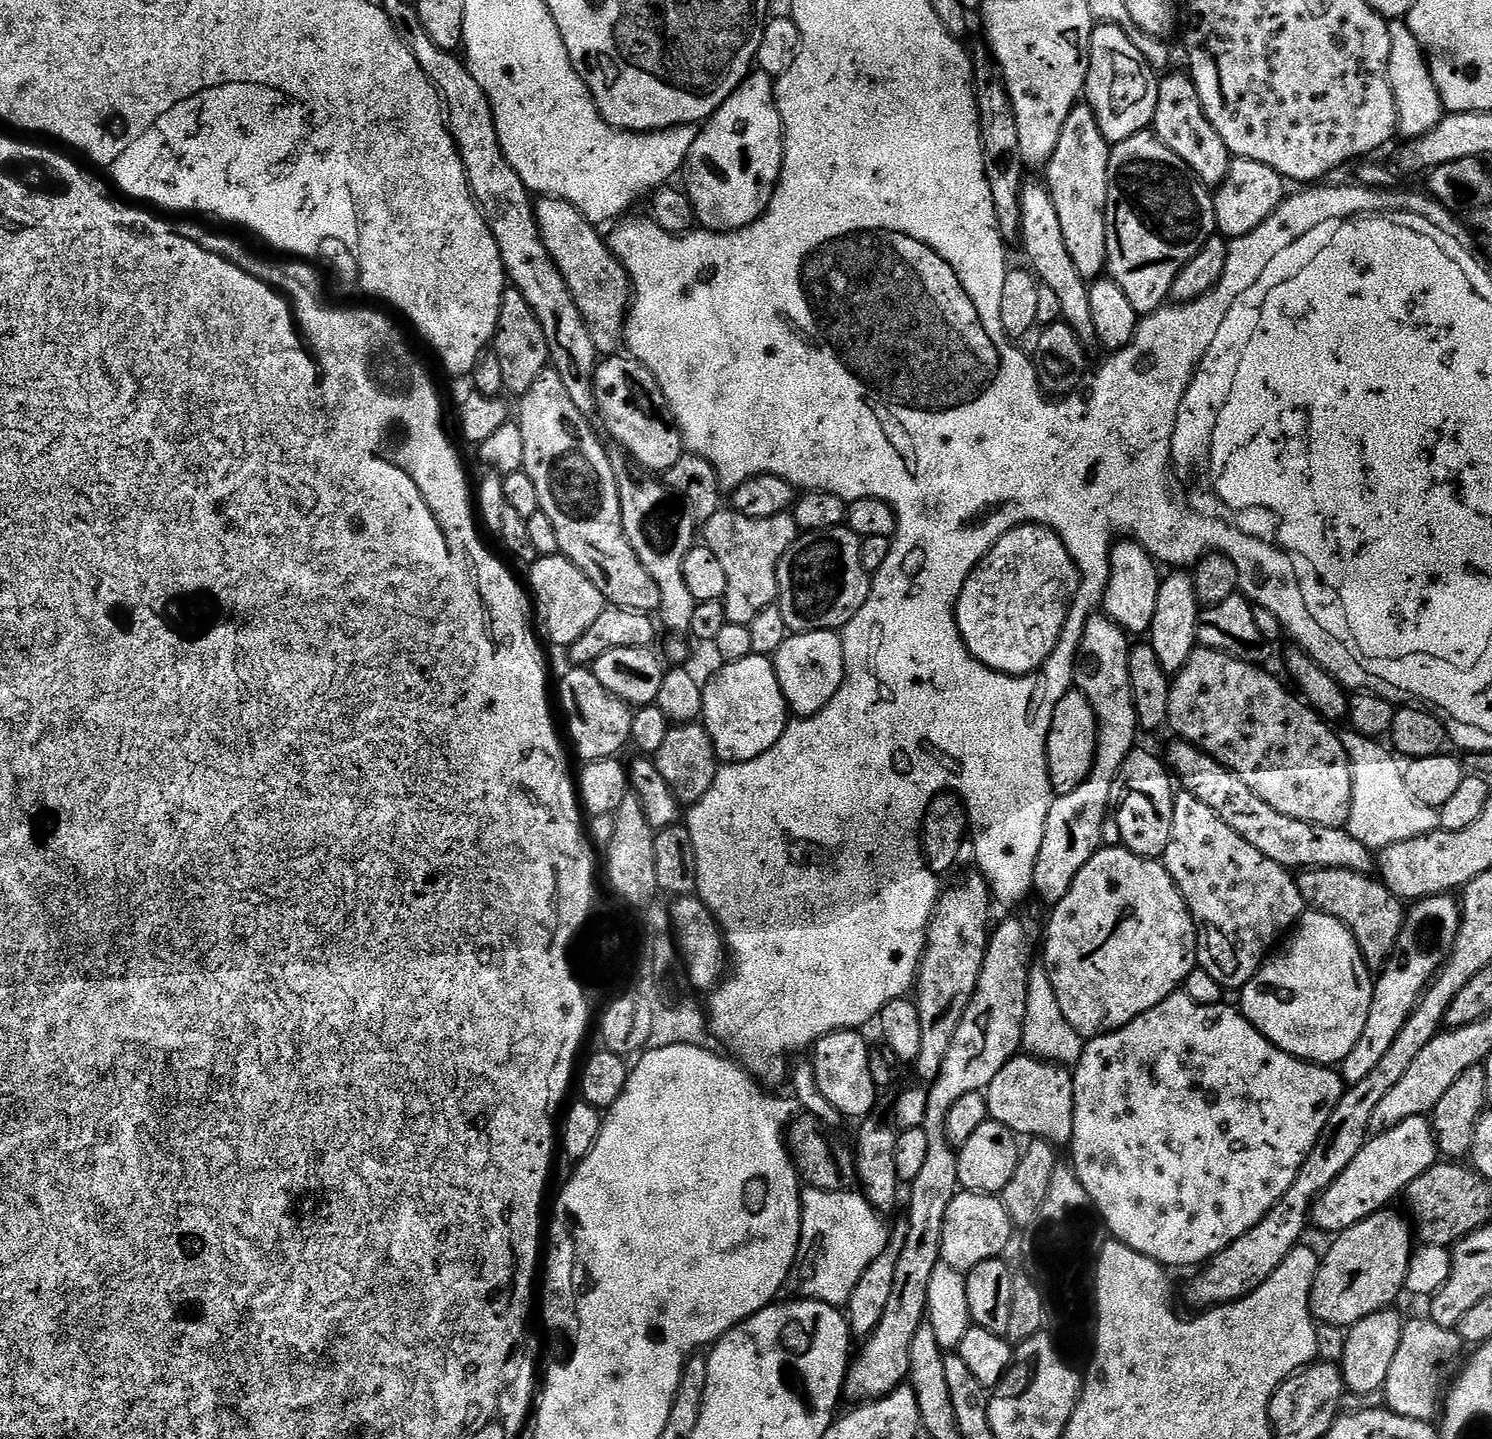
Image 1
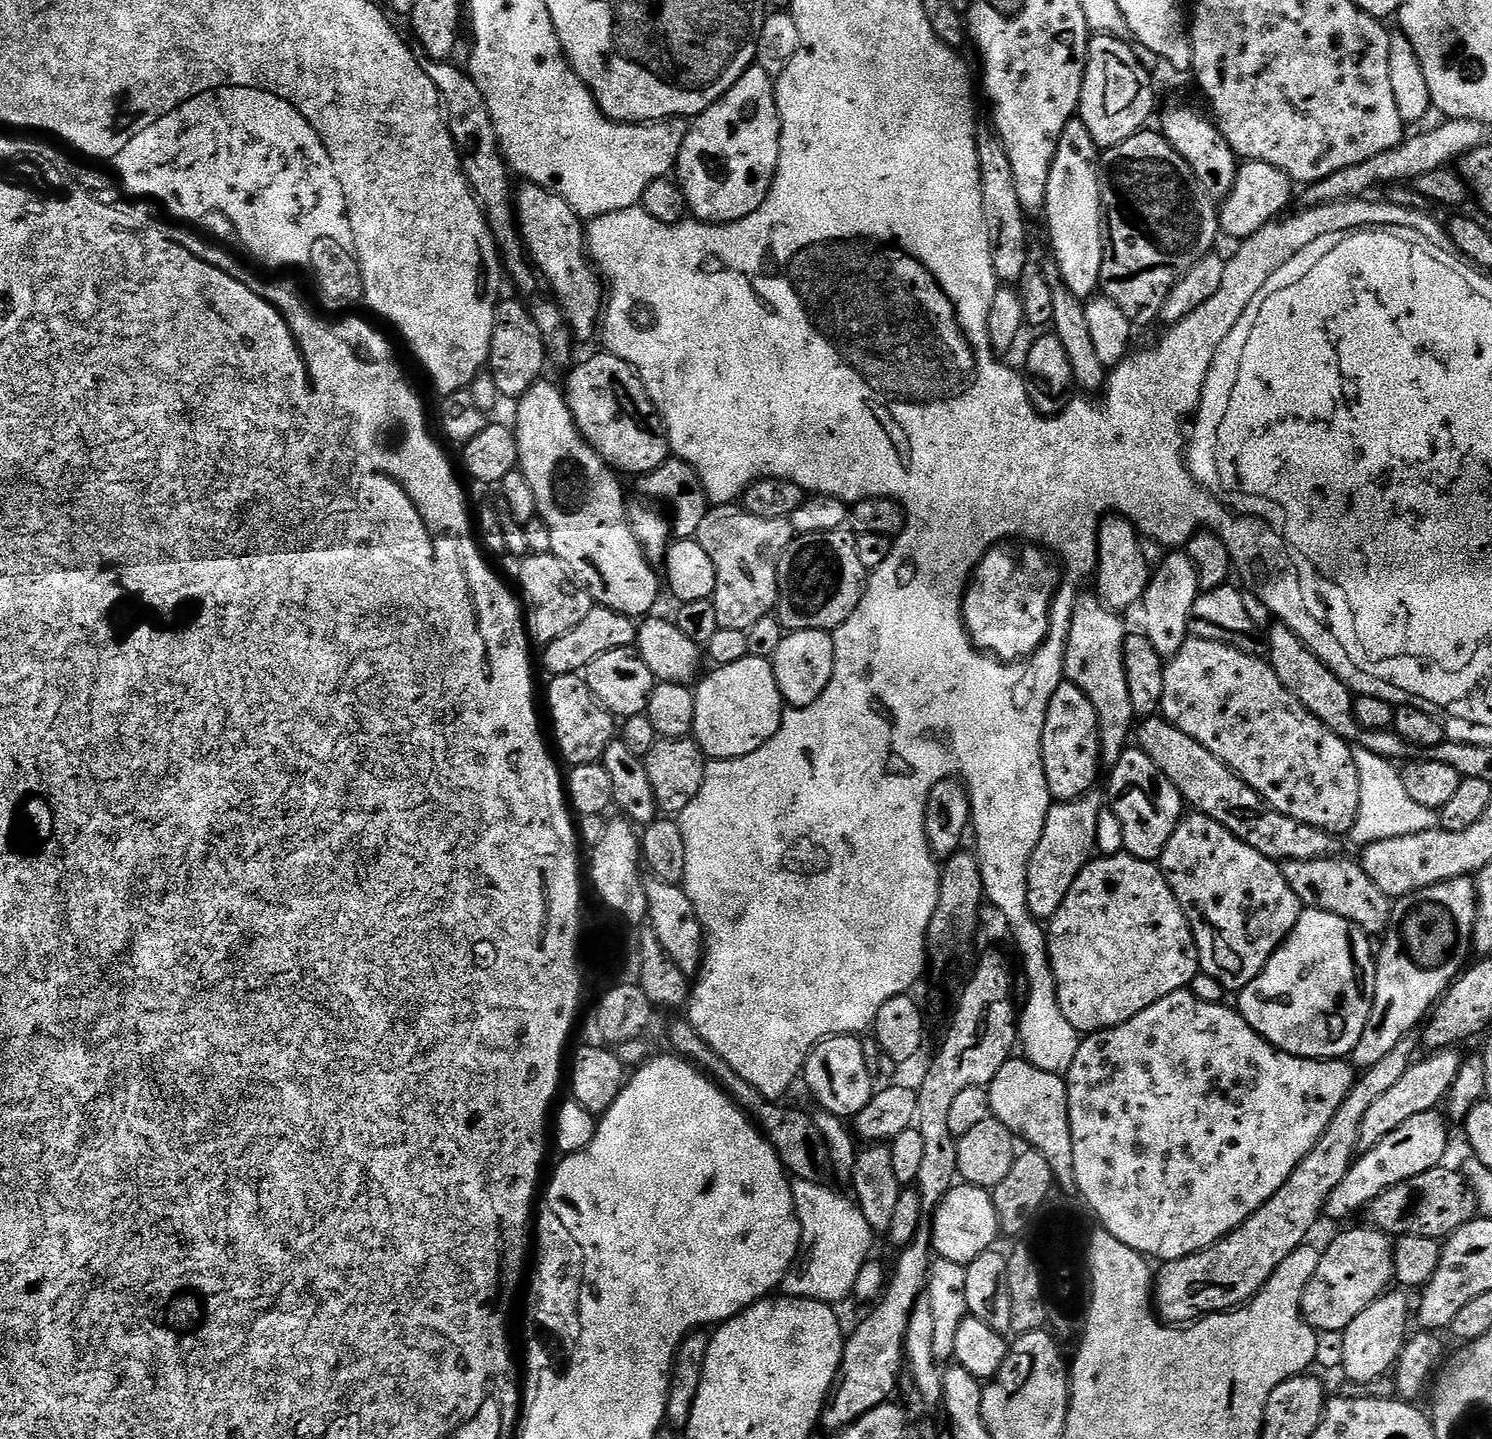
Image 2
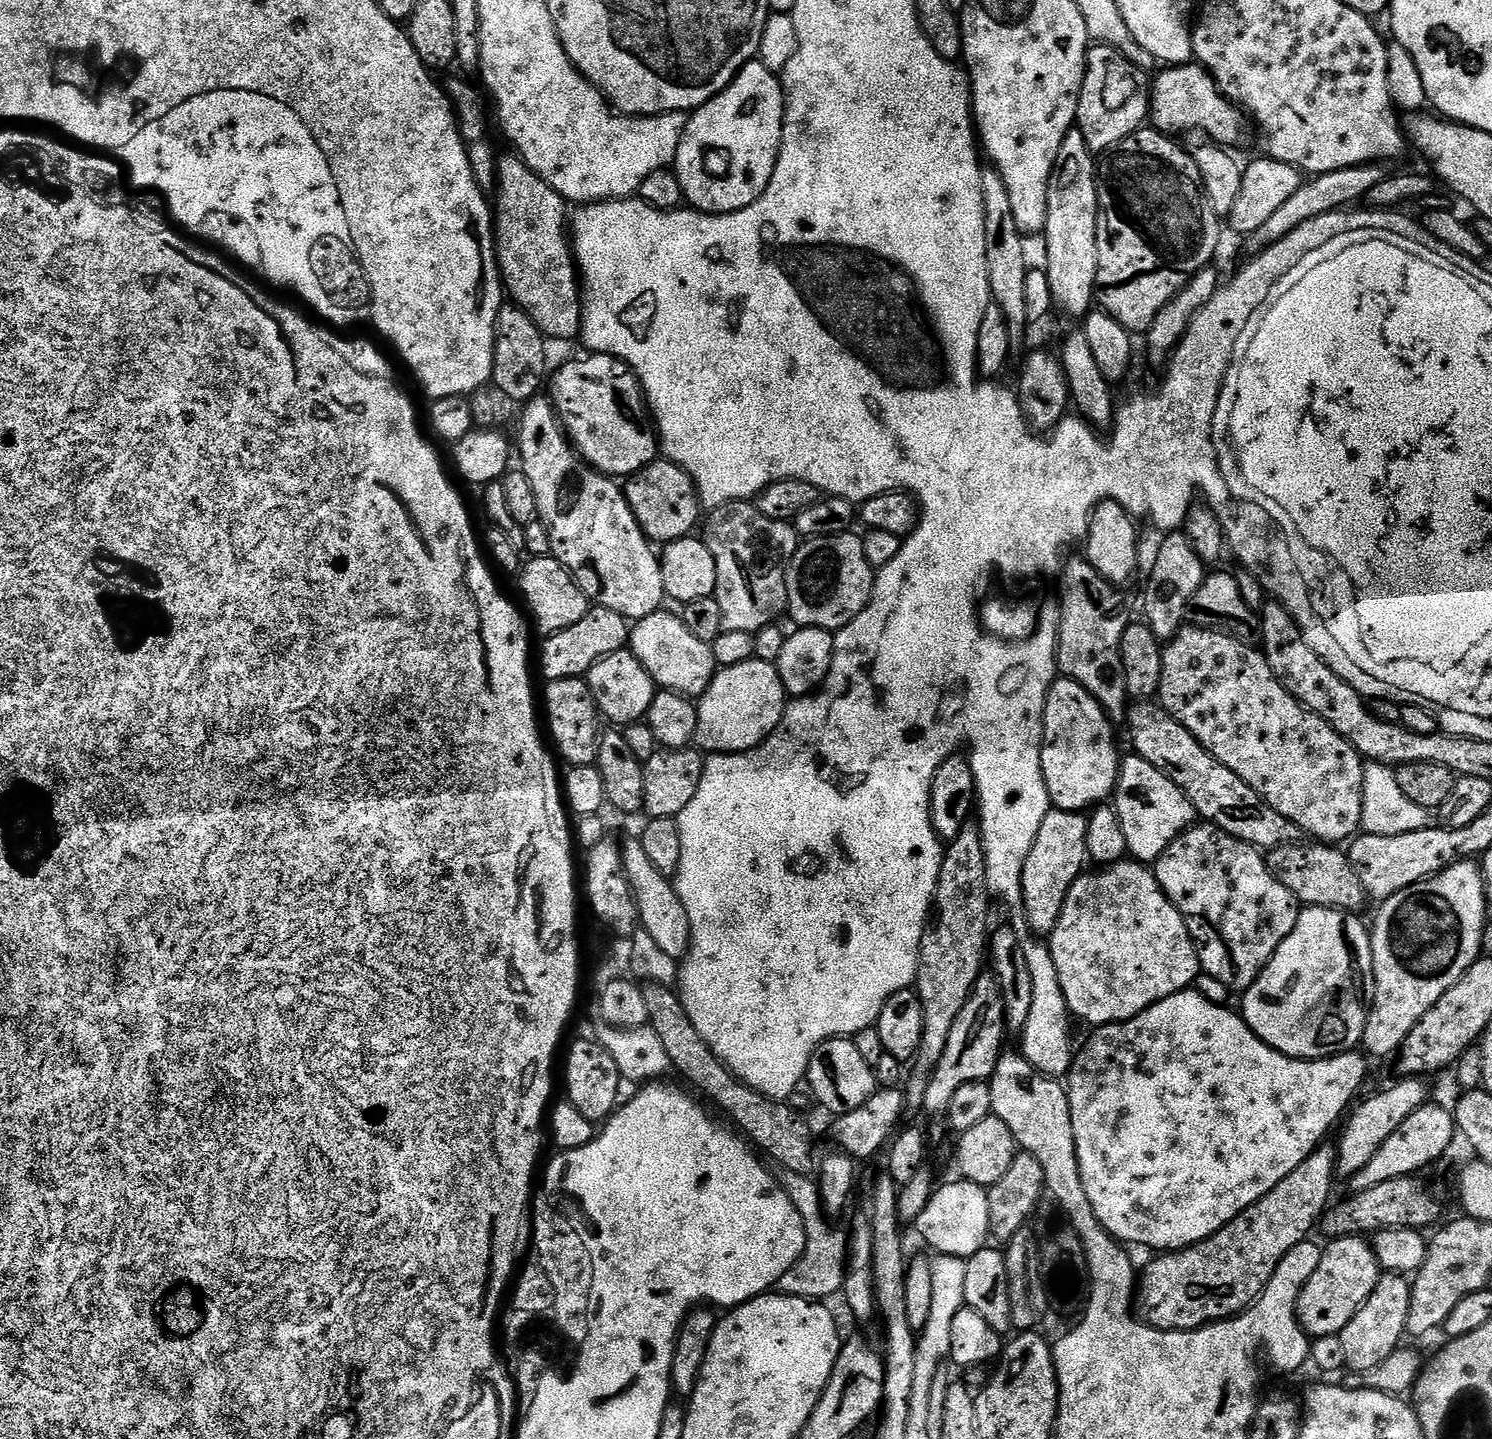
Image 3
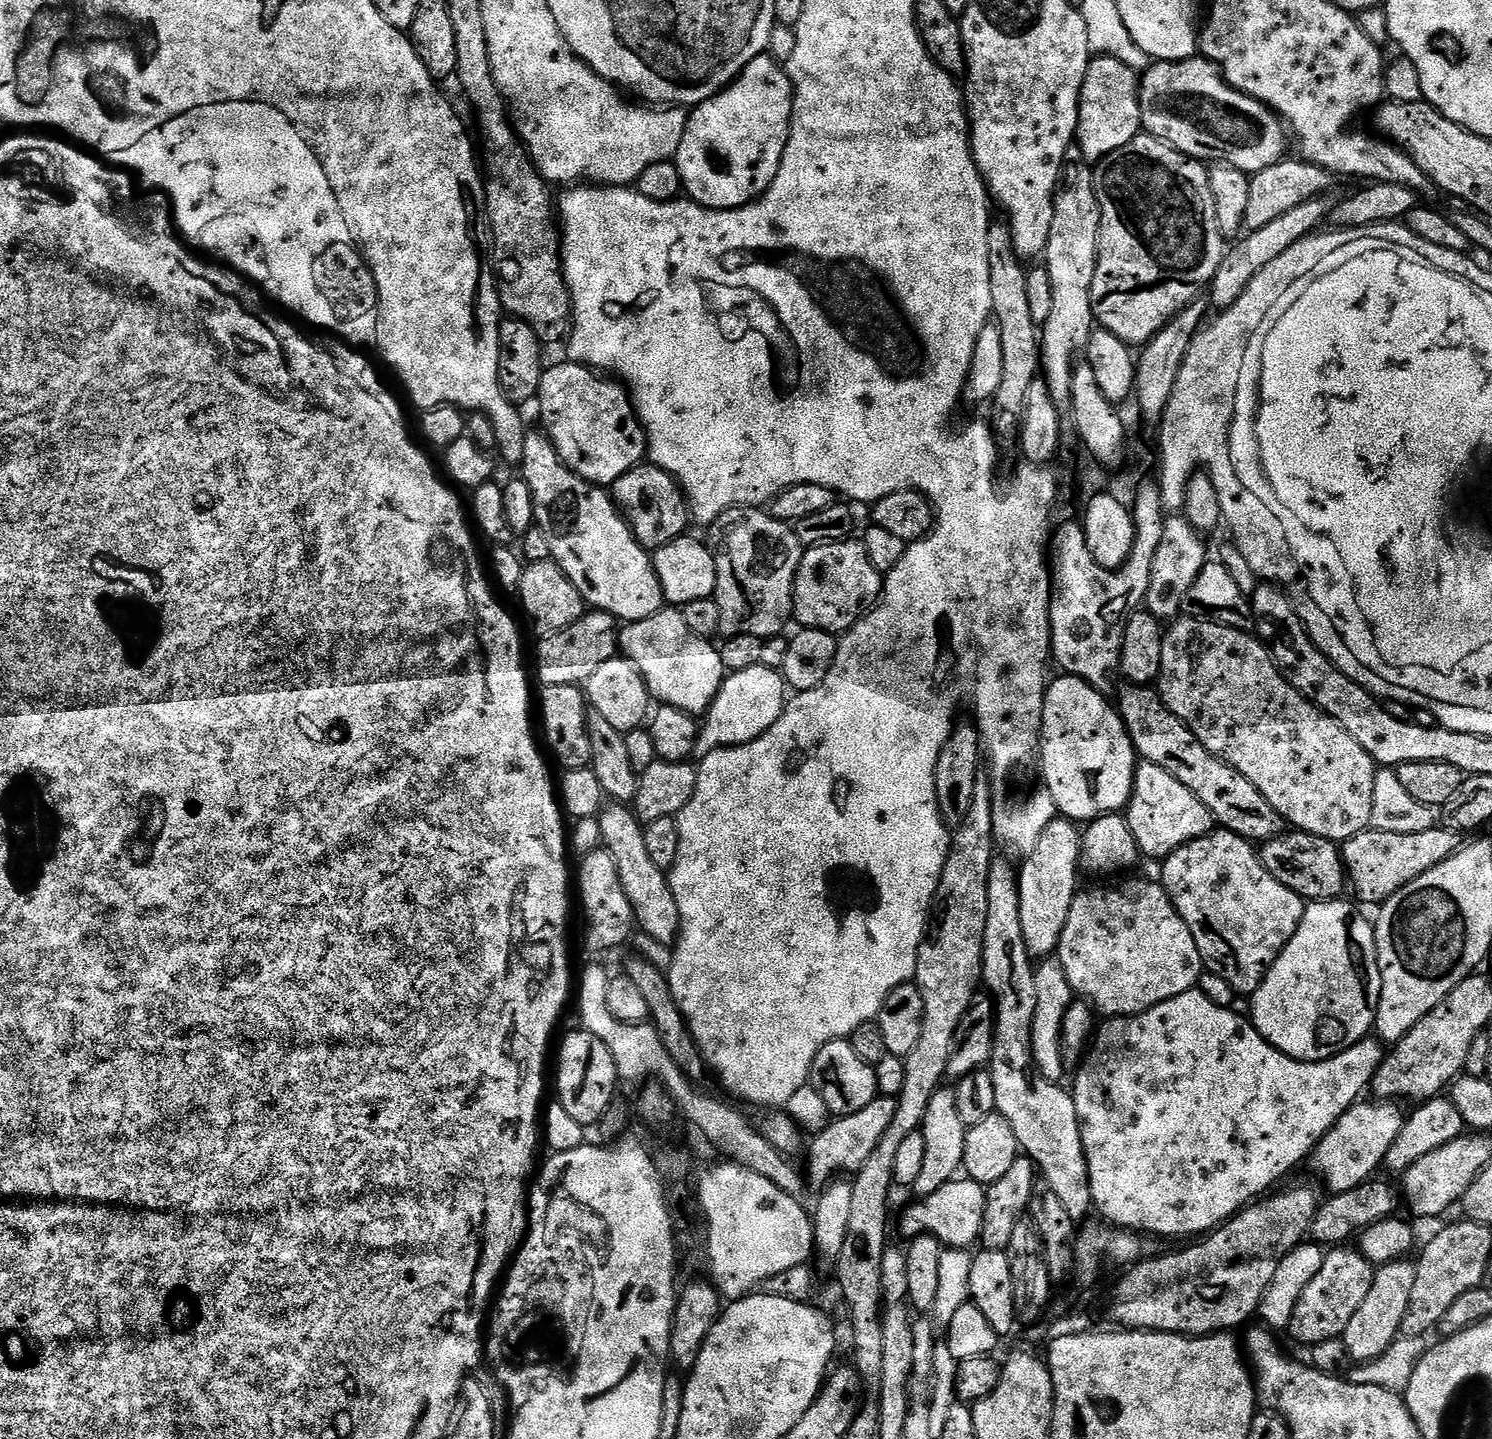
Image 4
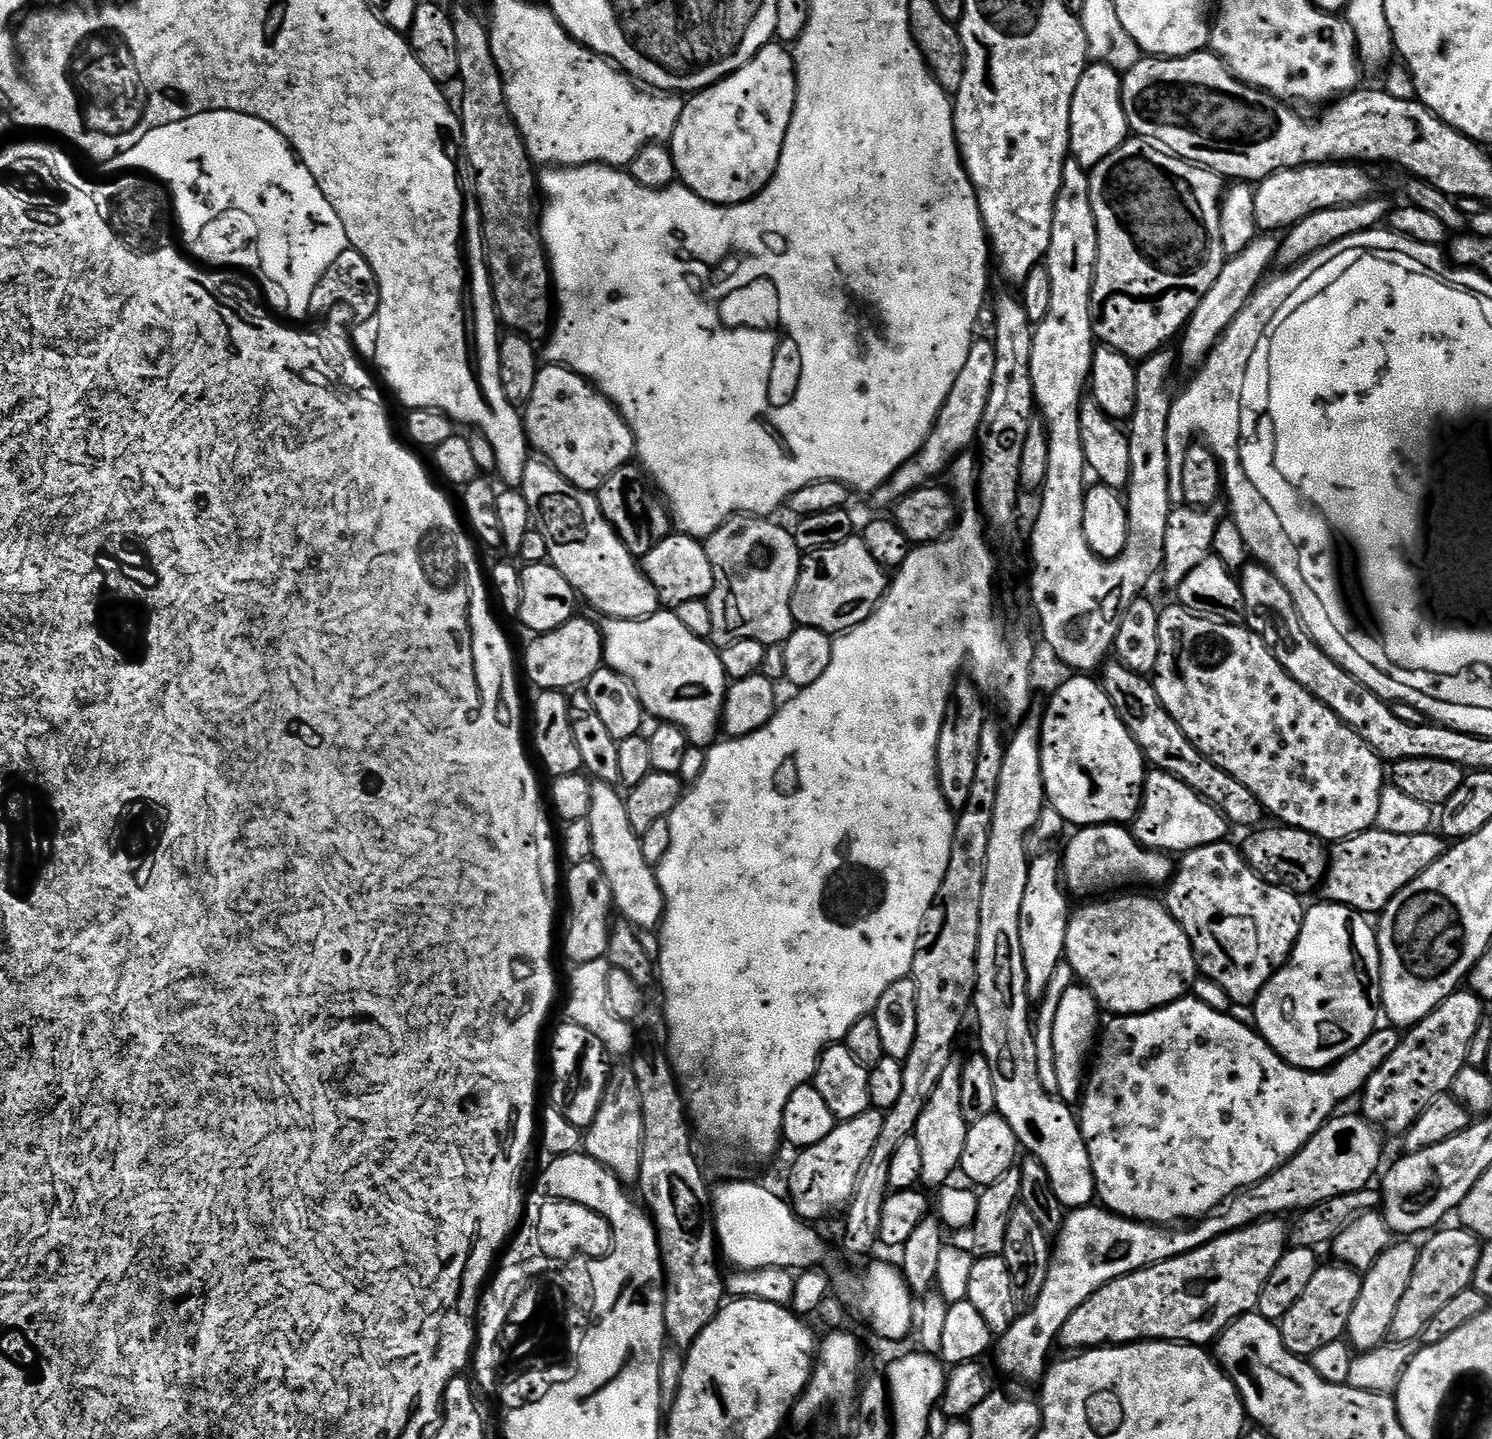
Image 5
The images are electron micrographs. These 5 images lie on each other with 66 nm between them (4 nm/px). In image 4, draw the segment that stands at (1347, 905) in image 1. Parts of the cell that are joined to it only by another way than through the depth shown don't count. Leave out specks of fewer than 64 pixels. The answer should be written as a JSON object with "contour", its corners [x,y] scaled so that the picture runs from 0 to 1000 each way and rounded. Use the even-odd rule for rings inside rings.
{"contour":[[[863,577],[853,584],[847,584],[843,594],[851,607],[859,613],[862,618],[867,618],[867,621],[872,623],[875,627],[897,625],[901,622],[901,597],[899,590],[892,584],[879,581],[877,578]]]}

